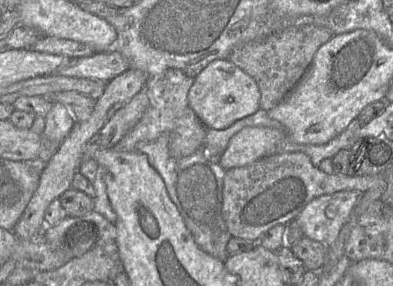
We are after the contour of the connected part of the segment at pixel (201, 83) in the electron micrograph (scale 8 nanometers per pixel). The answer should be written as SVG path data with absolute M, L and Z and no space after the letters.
M228 59L211 62L196 77L188 93L189 107L206 128L222 130L260 109L260 91L255 80Z

